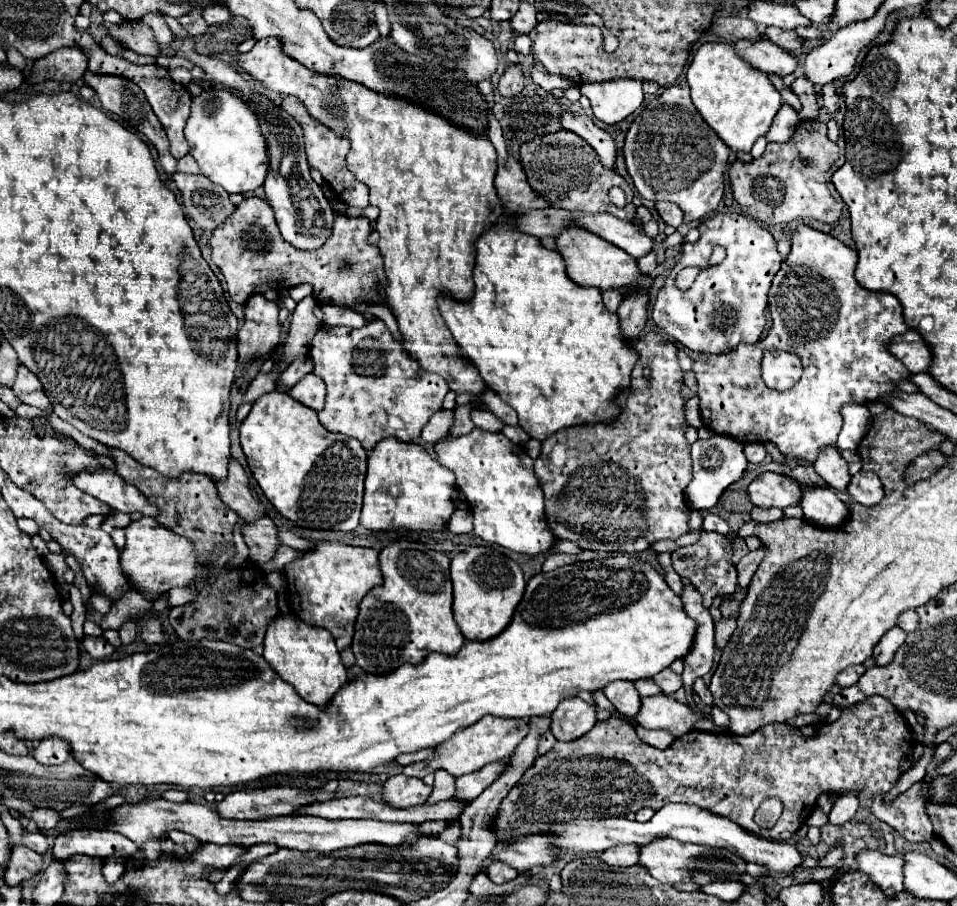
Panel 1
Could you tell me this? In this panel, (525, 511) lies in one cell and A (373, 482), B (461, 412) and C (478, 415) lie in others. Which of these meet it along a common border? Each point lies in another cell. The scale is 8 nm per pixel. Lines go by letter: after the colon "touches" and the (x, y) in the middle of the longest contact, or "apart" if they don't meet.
A: touches (449, 469)
B: touches (460, 434)
C: touches (487, 430)

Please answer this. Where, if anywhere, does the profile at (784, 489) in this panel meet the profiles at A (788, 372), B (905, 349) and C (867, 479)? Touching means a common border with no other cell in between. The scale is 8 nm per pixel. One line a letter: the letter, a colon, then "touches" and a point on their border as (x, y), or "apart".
A: apart
B: apart
C: apart

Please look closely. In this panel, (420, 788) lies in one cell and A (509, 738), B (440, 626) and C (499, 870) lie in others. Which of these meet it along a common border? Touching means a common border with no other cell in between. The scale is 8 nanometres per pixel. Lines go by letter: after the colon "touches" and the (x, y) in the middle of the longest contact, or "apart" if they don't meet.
A: touches (412, 776)
B: apart
C: apart

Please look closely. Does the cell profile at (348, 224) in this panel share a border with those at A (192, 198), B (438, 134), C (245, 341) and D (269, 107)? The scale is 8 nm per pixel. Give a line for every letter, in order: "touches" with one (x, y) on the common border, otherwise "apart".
A: touches (224, 221)
B: touches (384, 272)
C: touches (252, 295)
D: touches (289, 242)

